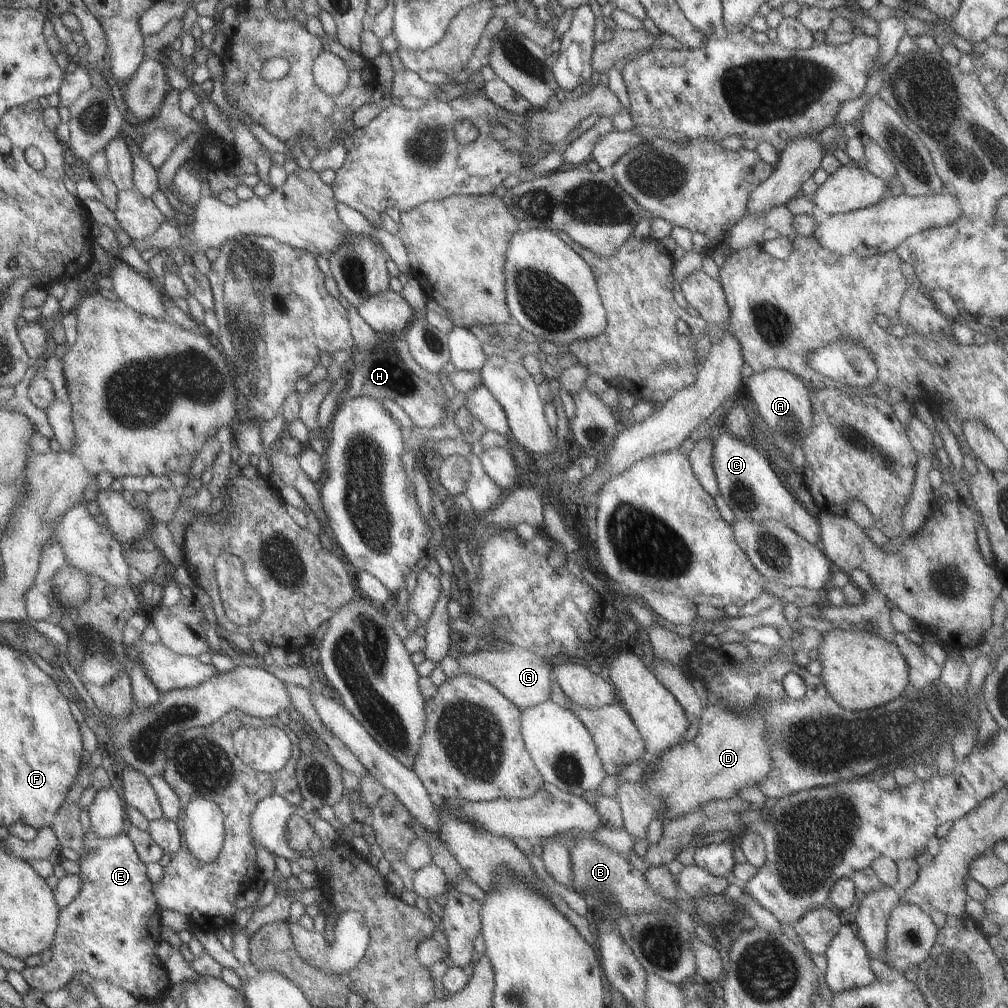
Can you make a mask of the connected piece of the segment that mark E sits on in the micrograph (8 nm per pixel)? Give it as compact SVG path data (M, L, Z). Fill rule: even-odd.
M91 829L83 830L82 845L86 853L77 860L81 888L67 906L59 909L56 931L50 944L51 957L44 966L23 967L20 975L31 989L42 993L59 990L76 973L87 973L91 979L121 987L136 1000L145 1003L163 1000L171 983L164 965L153 951L161 940L160 910L151 892L152 876L147 874L146 864L139 860L135 847L123 833L112 837L96 837Z

